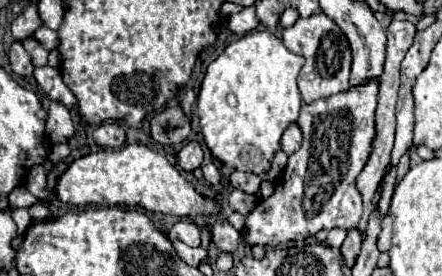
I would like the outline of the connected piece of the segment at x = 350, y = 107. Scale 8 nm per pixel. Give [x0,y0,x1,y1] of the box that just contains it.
[242,81,380,247]

